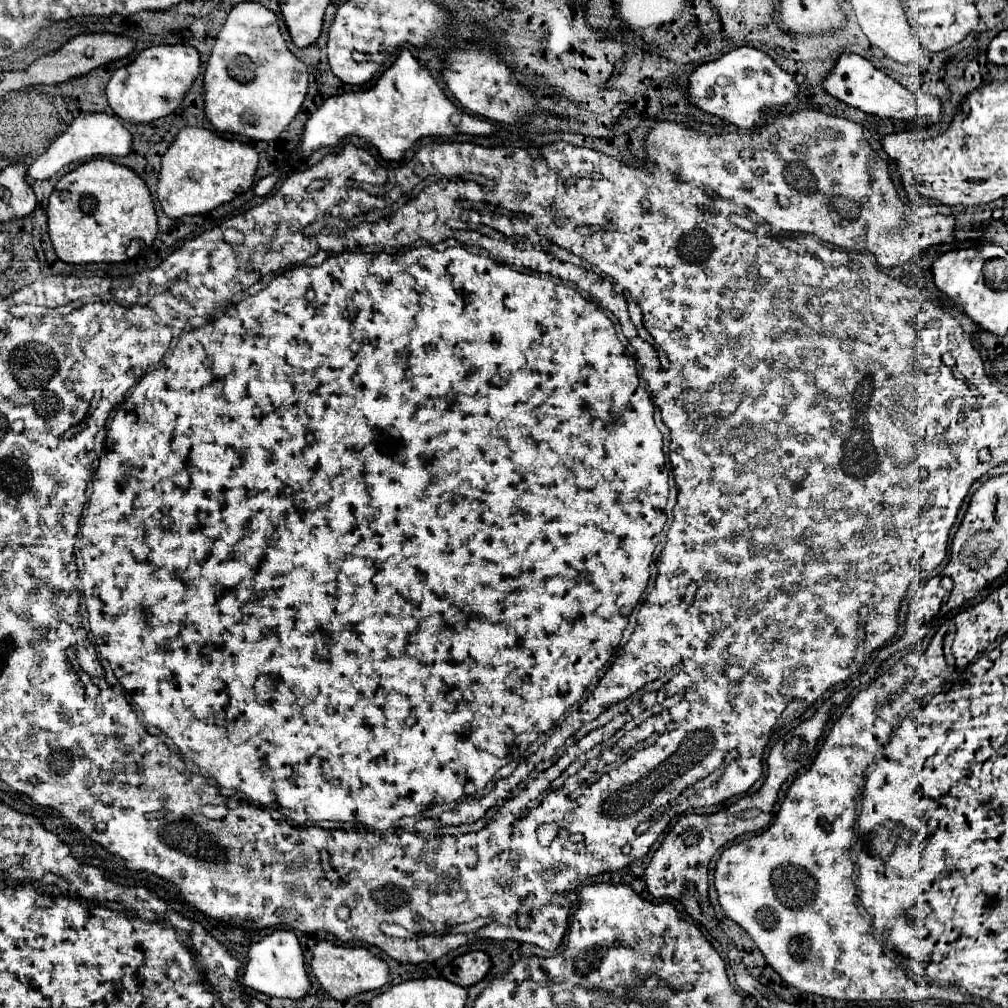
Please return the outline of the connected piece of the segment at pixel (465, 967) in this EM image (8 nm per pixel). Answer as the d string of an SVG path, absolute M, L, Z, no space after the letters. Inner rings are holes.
M467 952L455 958L445 970L443 976L459 986L473 986L485 978L491 968L491 958L485 952Z

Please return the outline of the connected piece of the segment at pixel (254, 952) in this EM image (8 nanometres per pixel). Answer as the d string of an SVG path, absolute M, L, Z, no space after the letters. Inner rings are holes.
M275 930L273 934L265 936L261 942L253 944L249 948L243 984L267 996L275 996L275 998L299 1000L307 996L311 982L305 970L305 958L303 958L303 950L299 946L297 936L291 930Z

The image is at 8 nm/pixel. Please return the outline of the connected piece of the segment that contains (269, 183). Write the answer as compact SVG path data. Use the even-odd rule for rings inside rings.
M279 172L261 178L261 180L257 182L257 186L255 186L255 194L257 194L257 196L265 196L265 194L269 194L269 192L273 190L273 186L277 184L277 180L279 180Z

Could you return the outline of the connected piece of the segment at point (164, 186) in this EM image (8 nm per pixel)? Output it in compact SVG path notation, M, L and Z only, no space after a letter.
M201 126L183 128L161 162L157 196L163 212L169 218L181 218L187 214L203 214L225 202L231 202L237 192L251 188L257 162L259 156L249 144L225 140L213 130Z

